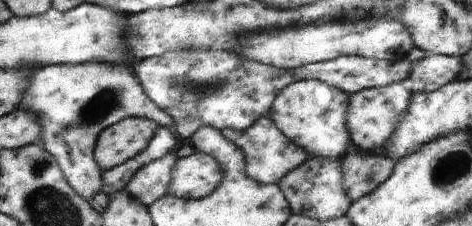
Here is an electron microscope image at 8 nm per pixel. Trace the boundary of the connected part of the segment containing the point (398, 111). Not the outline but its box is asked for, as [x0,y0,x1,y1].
[348,82,413,157]

